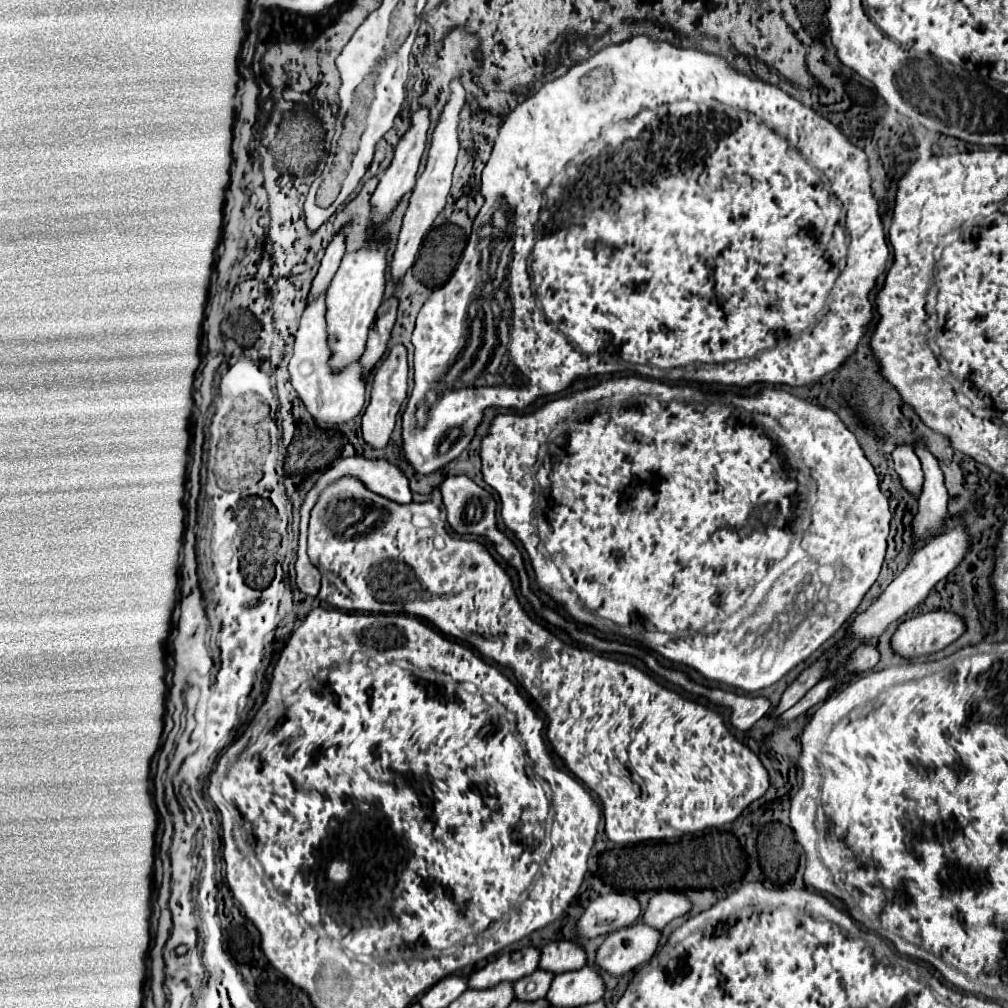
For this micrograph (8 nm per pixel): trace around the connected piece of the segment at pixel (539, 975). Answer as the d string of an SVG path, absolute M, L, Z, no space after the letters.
M537 969L535 973L531 973L529 977L519 979L517 983L513 983L513 991L515 991L515 999L517 1001L535 1001L535 999L543 999L549 991L549 985L553 981L553 975L547 971Z

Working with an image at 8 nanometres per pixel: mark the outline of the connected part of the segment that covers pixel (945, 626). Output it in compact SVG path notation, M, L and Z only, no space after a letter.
M929 611L903 621L891 637L893 653L913 659L941 651L965 631L965 623L947 611Z

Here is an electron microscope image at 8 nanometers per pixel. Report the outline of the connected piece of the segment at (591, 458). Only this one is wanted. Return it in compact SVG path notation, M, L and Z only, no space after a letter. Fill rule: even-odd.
M631 375L631 376L630 376L630 377L621 377L621 378L614 378L614 377L611 377L611 378L610 378L610 379L607 379L607 380L603 380L603 381L601 381L601 382L600 382L600 383L597 383L597 385L595 385L595 387L589 387L589 389L583 389L583 391L575 391L575 393L571 393L571 395L567 395L567 397L559 397L559 399L553 399L553 401L547 401L547 403L545 403L545 405L541 405L541 407L537 407L537 409L535 409L535 411L533 411L533 413L499 413L499 415L495 415L495 417L493 417L493 421L491 421L491 425L489 425L489 431L487 431L487 435L485 435L485 437L483 437L483 439L481 439L481 447L479 447L479 457L481 457L481 473L483 473L483 481L485 481L485 483L487 483L487 485L491 485L491 487L493 487L493 489L495 489L495 491L497 491L497 493L499 493L499 497L501 497L501 519L503 519L503 523L505 523L505 527L507 527L507 529L509 529L509 531L513 531L513 535L515 535L515 537L517 537L517 539L519 539L519 541L521 541L521 543L523 543L523 549L525 549L525 551L527 551L527 553L529 553L529 561L531 561L531 567L533 567L533 571L535 571L535 575L537 575L537 587L539 587L539 589L543 589L543 591L545 591L545 593L547 593L547 595L549 595L549 597L551 597L551 599L553 599L553 601L557 601L557 603L559 603L559 605L563 605L563 607L565 607L565 609L567 609L567 613L569 613L569 615L571 615L571 618L572 618L572 619L573 619L573 620L574 620L574 621L575 621L575 622L577 622L577 623L579 623L579 624L584 624L584 623L585 623L585 625L590 625L590 626L591 626L591 628L593 628L593 629L596 629L596 630L599 630L599 631L601 631L601 632L605 632L605 633L606 633L606 634L616 634L616 633L617 633L617 635L625 635L625 637L631 637L631 639L633 639L633 641L637 641L637 643L641 643L641 645L642 645L642 646L643 646L643 647L644 647L644 648L646 648L646 649L647 649L647 646L648 646L648 649L649 649L649 650L650 650L650 651L651 651L651 652L653 652L653 653L655 653L655 652L657 652L657 653L658 653L658 654L660 654L660 655L662 655L662 656L663 656L663 657L665 657L665 659L669 659L669 661L673 661L673 663L683 663L683 665L687 665L687 667L691 667L691 669L695 669L695 671L699 671L699 673L701 673L701 675L703 675L703 677L705 677L705 679L709 679L709 681L715 681L715 683L723 683L723 685L729 685L729 687L737 687L737 689L743 689L743 691L747 691L747 693L753 693L753 691L759 691L759 689L765 689L765 687L769 687L769 685L773 685L773 683L777 683L777 681L779 681L779 679L781 679L781 677L783 677L783 675L785 675L785 673L789 673L789 671L791 671L791 669L793 669L793 667L795 667L795 665L799 665L799 663L803 663L803 661L805 661L805 659L807 659L807 657L809 657L809 655L813 655L813 653L815 653L815 651L817 651L817 649L819 649L819 647L821 647L821 645L823 645L823 643L825 643L825 641L827 641L827 639L831 639L831 637L833 637L833 635L835 635L835 633L837 633L837 631L839 631L839 629L841 629L841 627L843 627L843 625L845 625L845 623L847 623L847 621L849 621L849 619L851 619L851 615L853 615L853 613L855 613L855 611L857 611L857 607L859 607L859 603L861 603L861 599L863 599L863 597L865 597L865 593L867 593L867 591L869 591L869 589L871 589L871 587L873 587L873 583L875 583L875 581L877 581L877 577L879 577L879 571L881 571L881 565L883 565L883 559L885 559L885 549L887 549L887 535L889 535L889 521L891 521L891 511L889 511L889 499L887 499L887 497L885 497L885 495L883 495L883 493L881 493L881 489L879 489L879 477L877 477L877 473L875 473L875 469L873 469L873 465L871 465L871 461L869 461L869 459L867 459L867 457L865 457L865 453L863 453L863 449L861 449L861 445L859 445L859 441L857 441L857 439L855 439L855 435L853 435L853 433L851 433L851 431L849 431L849 429L847 429L847 427L845 427L845 425L843 425L843 421L841 421L841 419L839 419L839 417L837 417L837 413L833 413L833 411L831 411L831 409L827 409L827 407L821 407L821 405L813 405L813 403L807 403L807 401L803 401L803 399L799 399L799 397L795 397L795 395L791 395L791 393L787 393L787 391L783 391L783 389L775 389L775 387L763 387L763 389L759 389L759 391L757 391L757 393L755 393L755 395L749 395L749 397L741 397L741 399L737 399L737 397L735 397L735 399L733 399L733 393L727 393L727 395L725 395L725 397L729 397L729 399L721 399L721 401L725 401L725 403L727 403L727 405L683 405L683 402L687 402L687 403L696 403L696 404L701 404L701 403L704 403L704 404L706 404L706 403L711 403L711 393L709 393L709 391L703 391L703 390L702 390L702 389L701 389L701 388L699 388L699 387L698 387L698 386L697 386L697 385L691 385L691 384L671 384L671 383L665 383L665 381L657 381L657 379L647 379L647 377L637 377L637 375ZM577 401L591 401L591 409L585 409L585 411L577 411ZM557 421L559 421L559 425L561 425L561 431L559 431L559 433L557 433L557 439L555 439L555 445L551 445L551 455L553 455L553 457L551 457L551 459L549 459L549 461L545 461L545 469L549 469L549 471L551 471L551 475L549 475L549 479L551 479L551 481L557 481L557 483L559 483L559 493L561 493L561 503L559 503L559 505L545 505L545 511L539 511L539 513L537 513L537 515L535 515L535 513L533 513L533 487L534 487L534 494L535 494L535 504L534 504L534 508L535 508L535 507L537 507L537 493L539 493L539 485L537 485L537 479L535 479L535 469L537 469L537 451L539 451L539 445L541 445L541 443L543 443L543 441L545 441L545 437L547 437L547 435L549 435L549 433L551 433L551 427L553 427L553 425L555 425L555 423L557 423ZM778 421L781 421L781 423L783 423L783 425L785 425L785 429L787 429L787 435L789 435L789 439L791 439L791 442L792 442L792 443L789 443L789 444L786 444L786 446L783 446L783 432L784 432L784 431L785 431L785 429L784 429L784 427L783 427L783 425L782 425L782 424L781 424L781 423L779 423L779 422L778 422ZM773 437L774 437L774 438L775 438L775 439L776 439L776 440L778 440L778 442L779 442L779 443L780 443L780 446L781 446L781 445L782 445L782 450L783 450L783 452L784 452L784 455L785 455L785 459L786 459L786 462L787 462L787 463L788 463L788 464L790 464L790 466L791 466L791 468L793 468L793 469L794 469L794 470L795 470L795 473L797 473L797 476L796 476L796 477L791 477L791 481L795 481L795 485L798 485L798 487L795 487L795 489L793 489L793 513L792 513L792 510L791 510L791 505L792 505L792 504L791 504L791 496L790 496L790 495L789 495L789 497L787 497L787 499L785 499L785 509L789 509L789 521L783 521L783 523L787 523L787 525L785 525L785 527L786 527L786 526L788 526L788 523L790 523L790 525L789 525L789 529L783 529L783 531L781 531L781 533L779 533L779 529L777 529L777 535L775 535L775 533L773 533L773 529L761 529L761 553L767 553L767 557L755 557L755 545L747 545L747 533L743 533L743 521L735 521L735 513L743 513L743 493L747 493L747 489L781 489L781 493L783 493L783 491L787 491L787 490L786 490L786 488L785 488L785 489L783 489L783 487L782 487L782 482L786 482L786 479L787 479L787 477L783 477L783 475L785 475L785 469L783 469L783 467L781 467L781 459L779 459L779 445L777 445L777 441L775 441L775 439L773 439ZM551 571L559 571L559 575L561 575L561 581L563 581L563 583L559 583L559 581L555 581L555 575L553 575L553 573L551 573Z

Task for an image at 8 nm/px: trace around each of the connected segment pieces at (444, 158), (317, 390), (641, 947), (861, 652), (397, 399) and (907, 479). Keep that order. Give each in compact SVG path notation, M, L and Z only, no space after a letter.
M455 79L455 81L451 81L451 101L445 105L445 109L443 109L443 113L439 117L439 123L435 127L433 143L431 143L431 149L429 149L427 167L425 167L423 175L419 175L417 185L415 185L415 189L411 193L409 207L407 207L407 213L403 217L403 225L401 225L401 231L399 231L399 237L397 237L395 253L393 253L393 259L389 263L389 275L391 275L391 279L395 283L399 283L403 279L403 275L407 273L407 269L415 263L415 257L417 257L417 251L421 247L423 235L427 233L427 229L431 227L435 217L445 207L445 201L447 201L447 195L449 195L449 189L451 189L451 173L453 173L455 157L457 157L457 151L459 151L457 123L459 123L459 111L463 107L463 103L465 103L465 89L459 83L459 79Z
M321 295L313 305L305 309L301 317L301 325L295 335L293 357L289 361L289 373L291 373L291 385L297 391L299 399L303 401L305 409L311 413L311 417L319 425L333 429L355 419L361 413L365 403L365 383L359 361L335 373L327 365L329 355L331 351L327 347L327 333L325 333L325 295Z
M643 923L629 925L605 937L597 949L595 965L609 975L623 975L633 967L647 963L653 957L657 943L657 929Z
M863 645L861 649L855 649L855 655L851 657L851 663L849 663L851 671L847 671L847 673L849 673L849 677L859 675L863 671L873 669L877 663L879 663L879 651L873 645Z
M395 345L373 377L371 401L365 409L365 415L361 417L361 431L367 445L371 445L373 449L383 449L387 445L389 435L395 427L395 415L405 397L407 397L407 351L403 345Z
M901 445L893 451L893 461L895 461L895 471L903 483L903 487L919 497L923 491L923 471L921 471L921 461L915 455L915 451L907 445Z

